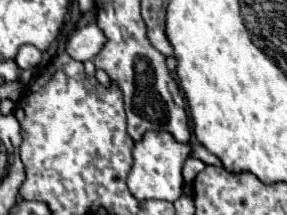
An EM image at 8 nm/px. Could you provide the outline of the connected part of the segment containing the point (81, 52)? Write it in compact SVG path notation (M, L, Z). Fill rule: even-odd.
M92 20L86 26L78 28L76 34L72 34L72 38L66 46L66 52L78 62L86 62L86 60L94 58L102 50L104 44L106 44L106 36L98 28L98 24Z

